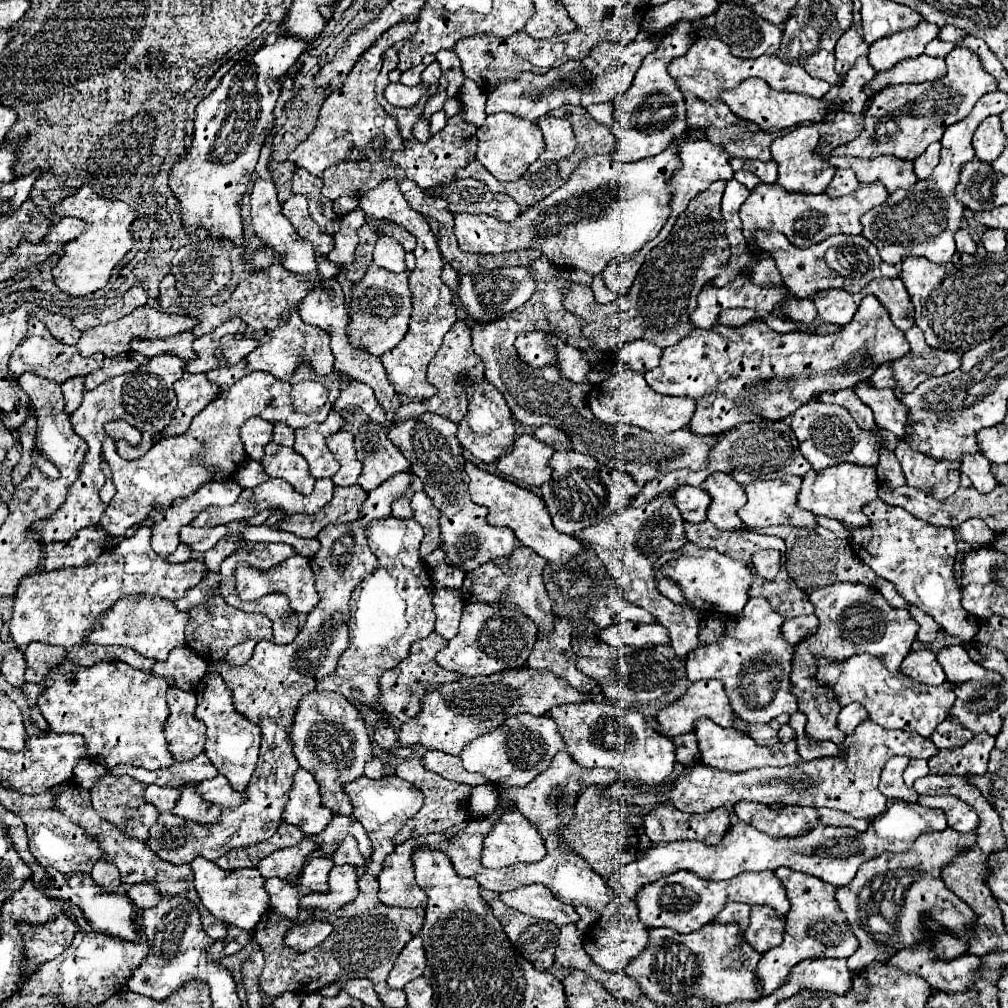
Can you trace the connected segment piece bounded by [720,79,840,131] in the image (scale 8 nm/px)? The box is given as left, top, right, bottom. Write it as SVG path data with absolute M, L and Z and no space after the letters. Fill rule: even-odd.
M746 79L742 81L740 87L732 89L732 91L724 91L720 97L734 115L738 115L740 119L748 119L760 125L760 129L764 131L780 131L798 123L814 123L814 121L822 121L826 117L826 109L838 105L840 101L834 103L826 103L808 95L798 95L798 93L782 93L782 91L774 91L770 89L770 85L766 85L766 81L762 79Z

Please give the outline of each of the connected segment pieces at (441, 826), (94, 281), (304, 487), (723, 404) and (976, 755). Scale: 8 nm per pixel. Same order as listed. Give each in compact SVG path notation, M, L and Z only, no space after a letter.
M410 757L406 761L402 761L398 767L396 767L396 775L408 783L412 783L416 789L424 791L424 807L402 827L400 833L396 833L394 837L394 843L400 845L402 841L406 839L412 839L412 837L418 837L418 835L428 835L428 833L440 833L440 831L446 831L458 823L464 821L462 817L462 809L466 809L468 805L468 799L470 799L470 785L462 785L462 783L454 783L454 781L448 781L444 777L438 777L436 773L430 773L424 765L422 765L422 757Z
M80 187L74 195L66 197L60 205L56 205L56 213L60 217L80 217L88 221L88 229L74 241L64 245L64 255L60 257L58 265L52 269L56 285L70 295L82 297L88 293L94 293L102 287L106 287L112 269L124 255L132 249L134 237L132 237L132 223L138 219L138 213L134 207L130 207L124 201L110 201L100 195L96 195L90 187Z
M268 443L264 447L266 455L262 459L262 467L270 477L286 479L298 493L310 495L316 479L310 475L306 459L296 453L292 447L284 447L278 443Z
M866 295L866 297L862 299L862 303L860 303L860 307L858 307L858 311L856 311L856 315L854 315L854 319L852 319L848 325L844 325L840 331L832 333L832 335L816 335L816 333L806 333L806 331L774 333L774 331L772 331L764 321L754 321L754 323L750 323L750 325L742 325L742 327L738 327L738 329L730 329L730 327L724 327L724 325L716 325L714 329L708 329L708 331L704 331L704 329L694 329L694 331L692 331L690 335L686 335L678 345L666 347L666 349L662 351L662 363L660 363L658 367L646 371L644 377L646 377L648 385L660 394L688 396L692 397L692 399L696 401L694 417L692 417L690 423L688 423L688 427L690 427L692 433L696 433L696 435L720 435L722 431L730 431L730 429L734 429L736 425L740 425L740 423L744 423L744 421L758 419L758 417L762 417L762 419L770 419L770 421L786 419L788 415L792 415L792 413L794 413L800 405L804 405L806 401L818 399L818 393L836 393L838 389L848 389L848 387L854 387L854 385L860 383L860 381L866 381L866 379L874 373L874 369L876 369L878 365L882 365L882 363L890 363L890 361L894 361L894 359L904 357L908 349L910 349L910 345L908 345L904 333L902 333L900 329L896 329L894 323L890 321L890 313L888 313L888 309L878 301L878 297L874 297L874 295Z
M986 733L974 735L962 749L940 749L938 757L932 757L930 773L942 775L984 775L988 755L994 747L994 737Z

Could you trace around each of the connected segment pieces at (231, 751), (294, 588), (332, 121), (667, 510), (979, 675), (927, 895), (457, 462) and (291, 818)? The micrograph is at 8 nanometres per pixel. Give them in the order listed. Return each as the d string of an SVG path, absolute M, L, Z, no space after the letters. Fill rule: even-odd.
M208 673L196 687L198 707L196 707L196 719L200 719L206 725L206 755L212 761L212 765L222 773L230 785L236 791L244 791L250 783L256 761L258 761L258 749L260 749L260 729L250 723L246 717L236 713L230 697L230 689L224 685L218 673Z
M294 555L294 557L286 559L284 563L276 565L274 569L266 569L266 571L260 571L260 569L254 569L246 563L240 563L236 567L234 577L236 577L236 593L242 601L254 601L254 599L260 599L266 593L280 591L280 593L286 593L290 597L290 605L296 613L310 613L320 601L320 597L314 589L314 577L312 577L310 561L302 555Z
M408 21L408 23L398 23L394 27L390 27L386 33L382 33L372 47L368 47L356 61L354 69L350 71L350 75L346 77L344 85L340 89L336 89L334 93L330 93L318 113L316 119L316 127L312 129L312 133L308 133L308 137L288 155L288 159L298 165L304 167L308 173L322 177L322 173L336 163L342 163L346 159L350 159L350 153L354 149L358 149L360 153L364 153L364 157L368 161L384 161L390 159L394 151L402 149L404 139L398 133L396 121L380 107L380 103L376 101L374 95L374 81L380 73L382 67L382 55L388 47L392 47L398 41L404 41L406 37L410 37L416 31L416 23Z
M670 493L658 495L654 501L648 501L646 505L628 505L618 513L610 513L600 523L584 529L580 533L580 541L588 543L596 551L604 567L616 579L616 585L622 589L624 597L634 605L650 611L658 619L658 623L670 631L672 649L678 657L686 657L688 651L696 649L700 623L698 611L692 605L674 605L674 601L662 597L662 593L658 593L658 581L654 573L654 561L658 561L662 553L672 553L686 543L684 521Z
M950 645L944 647L938 653L938 661L946 673L948 681L954 683L966 683L966 681L1002 681L1002 675L996 671L988 671L976 661L970 659L966 649L962 645Z
M950 827L944 831L938 831L938 833L922 833L908 851L904 851L904 853L882 853L882 857L866 861L848 885L836 889L836 899L840 903L840 909L846 913L848 925L852 927L854 935L860 941L858 951L848 959L848 969L852 975L860 975L862 971L866 971L866 967L870 963L888 963L888 959L894 957L894 953L898 953L900 949L914 949L926 941L932 943L932 951L936 953L938 959L950 961L950 959L966 955L970 939L974 937L974 911L966 903L962 903L962 899L956 897L950 889L946 889L940 873L954 857L958 857L958 853L974 847L974 841L976 841L974 831L958 833ZM926 917L940 923L940 927L944 931L942 933L938 933L938 931L930 933L928 929L924 929Z
M424 413L422 417L392 425L388 431L388 439L410 461L412 473L424 481L426 495L440 511L440 529L442 529L440 541L446 551L448 563L460 565L464 571L472 571L492 559L508 557L514 551L514 547L518 545L514 531L504 527L492 527L486 521L488 509L476 505L470 499L468 481L464 473L466 459L456 439L456 425L452 421L434 413Z
M296 771L282 817L286 823L300 827L306 835L322 833L322 829L326 829L326 825L332 821L334 813L322 807L318 783L314 783L314 777L308 771Z

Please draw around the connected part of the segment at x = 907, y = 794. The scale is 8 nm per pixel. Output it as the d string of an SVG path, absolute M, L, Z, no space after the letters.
M892 757L886 763L886 767L882 769L882 777L880 777L880 791L888 799L902 799L908 803L916 803L918 793L912 787L908 789L902 781L902 773L906 769L906 763L908 763L906 757Z

